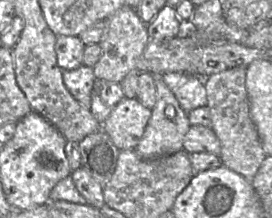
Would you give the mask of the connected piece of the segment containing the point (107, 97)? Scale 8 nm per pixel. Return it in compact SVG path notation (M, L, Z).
M96 79L91 92L90 112L100 124L103 124L123 98L124 94L119 83Z

